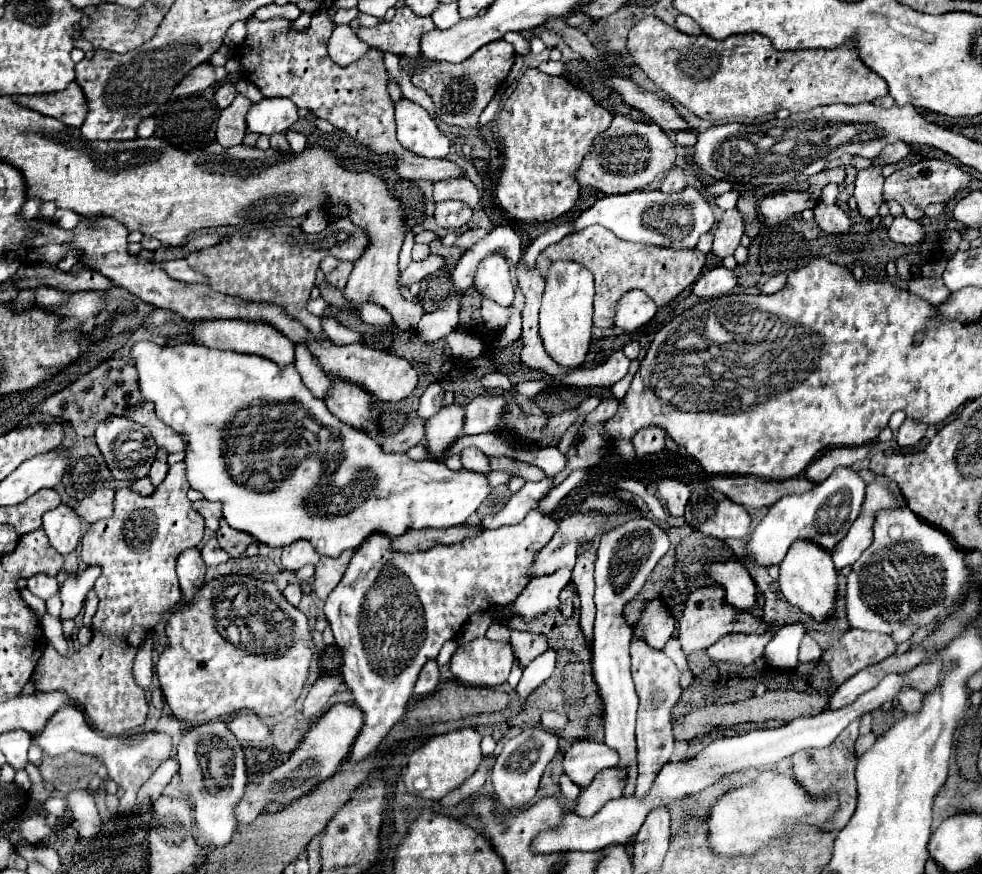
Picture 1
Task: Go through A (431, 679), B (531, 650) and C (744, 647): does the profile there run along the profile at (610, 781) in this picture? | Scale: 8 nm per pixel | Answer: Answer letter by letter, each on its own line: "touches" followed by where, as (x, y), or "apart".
A: apart
B: apart
C: apart

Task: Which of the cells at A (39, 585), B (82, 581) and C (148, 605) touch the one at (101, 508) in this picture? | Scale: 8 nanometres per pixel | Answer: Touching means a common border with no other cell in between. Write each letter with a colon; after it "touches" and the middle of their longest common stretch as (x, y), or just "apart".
A: apart
B: apart
C: touches (113, 511)

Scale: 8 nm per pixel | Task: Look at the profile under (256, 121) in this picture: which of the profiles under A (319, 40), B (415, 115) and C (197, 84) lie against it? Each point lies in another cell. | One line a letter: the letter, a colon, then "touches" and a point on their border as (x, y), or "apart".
A: touches (284, 98)
B: apart
C: apart

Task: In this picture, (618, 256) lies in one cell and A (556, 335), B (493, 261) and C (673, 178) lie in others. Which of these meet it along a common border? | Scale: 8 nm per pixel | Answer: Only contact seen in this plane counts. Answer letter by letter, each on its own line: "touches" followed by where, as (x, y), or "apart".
A: touches (592, 276)
B: apart
C: apart

